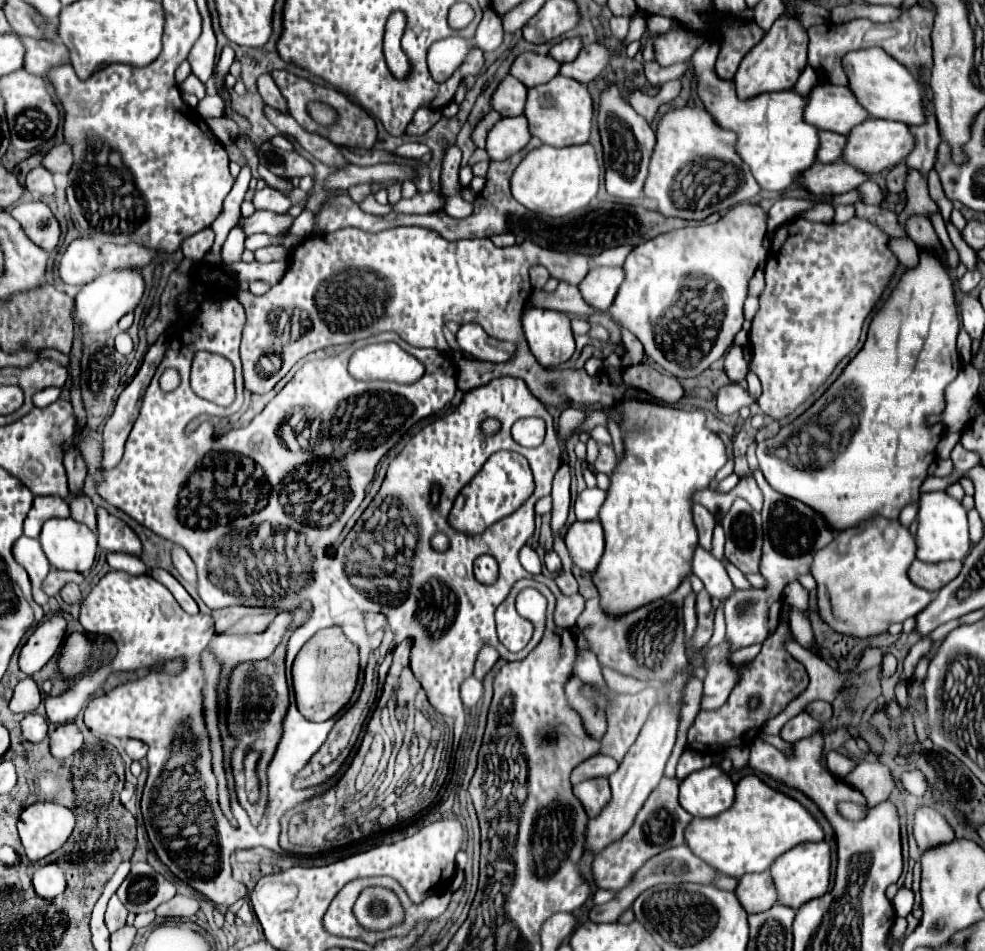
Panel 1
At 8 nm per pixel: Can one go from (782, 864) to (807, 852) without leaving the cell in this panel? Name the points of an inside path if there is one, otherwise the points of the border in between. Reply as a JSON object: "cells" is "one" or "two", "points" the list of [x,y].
{"cells":"one","points":[[796,859]]}

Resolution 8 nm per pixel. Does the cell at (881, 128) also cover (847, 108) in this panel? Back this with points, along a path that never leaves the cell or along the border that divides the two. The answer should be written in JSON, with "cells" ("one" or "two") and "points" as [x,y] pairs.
{"cells":"two","points":[[846,136],[849,134],[849,131],[852,131],[853,127],[865,122],[865,119],[868,119],[870,116]]}

